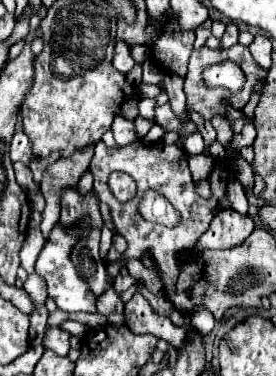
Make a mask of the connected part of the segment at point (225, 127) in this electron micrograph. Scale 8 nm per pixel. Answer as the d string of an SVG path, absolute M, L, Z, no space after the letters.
M214 116L210 122L212 122L212 126L214 126L216 134L218 134L216 140L224 146L224 136L234 136L234 130L232 130L230 120L226 116Z

